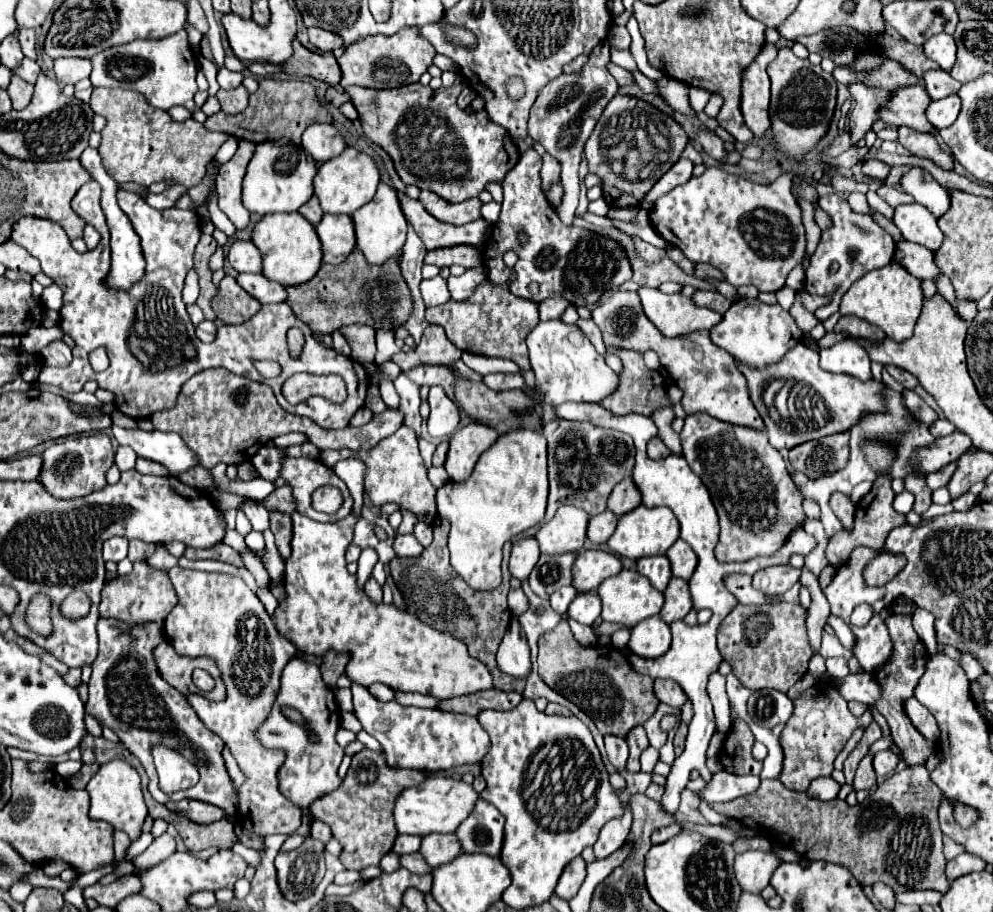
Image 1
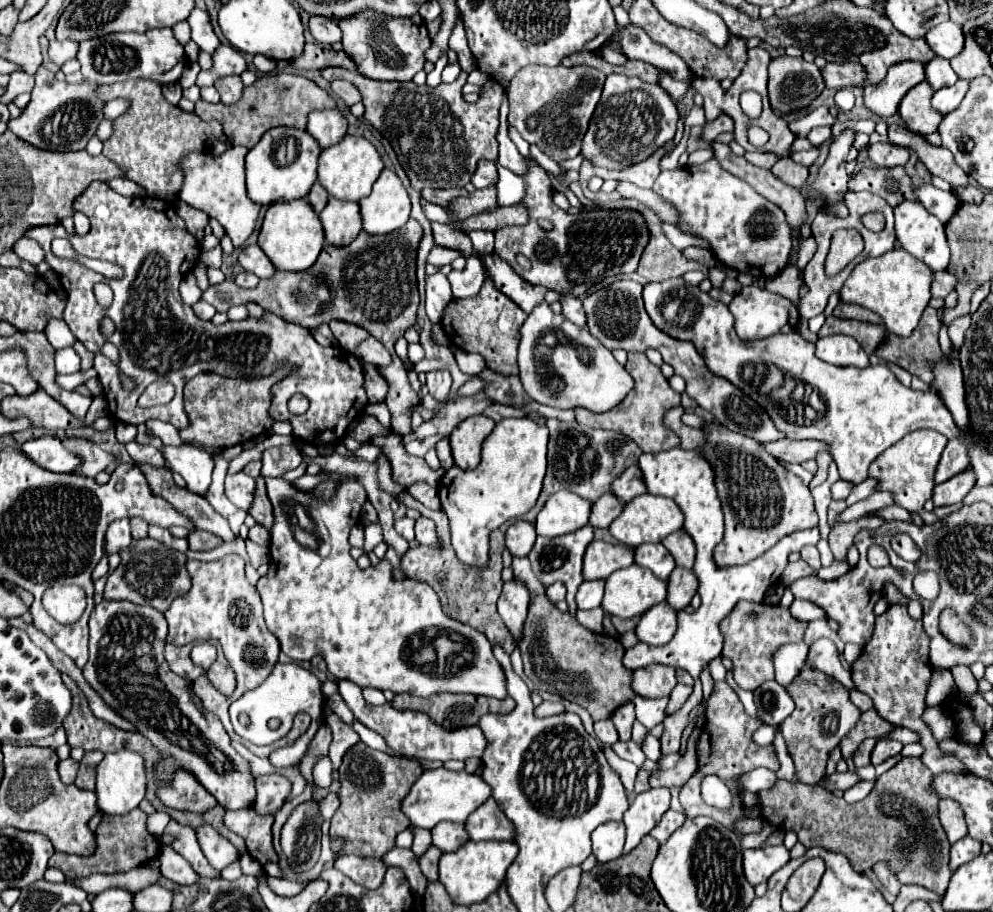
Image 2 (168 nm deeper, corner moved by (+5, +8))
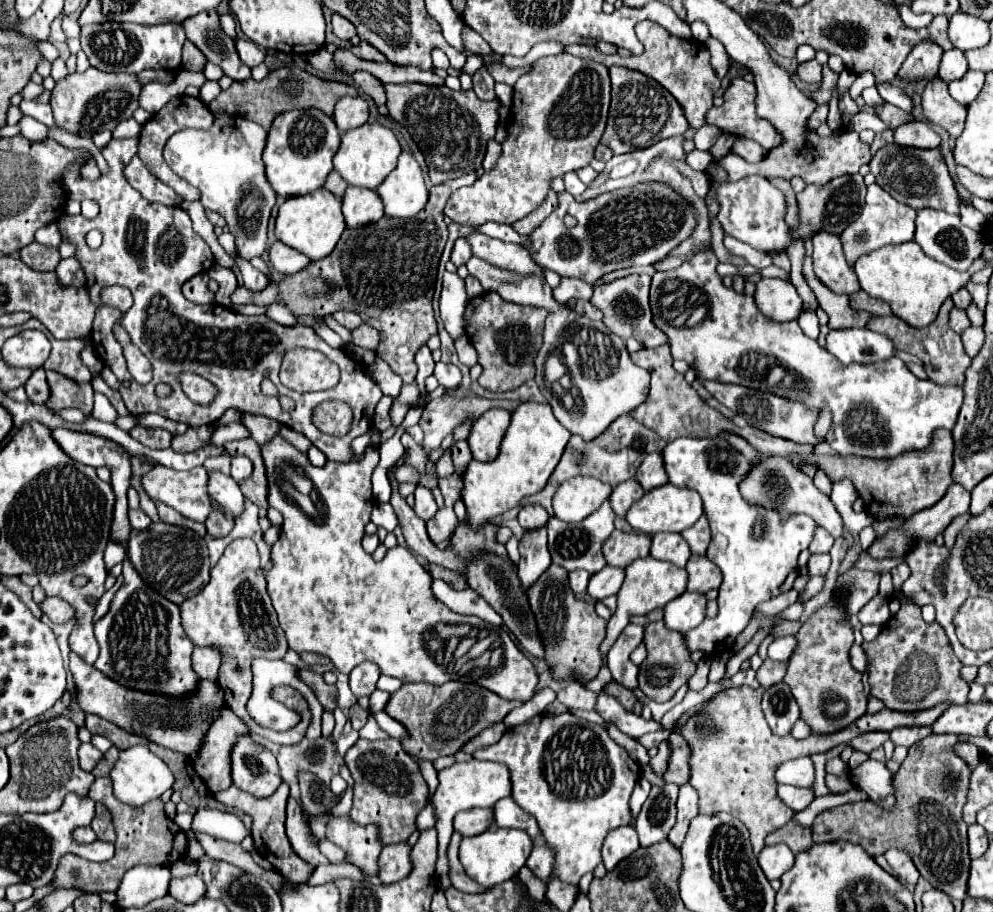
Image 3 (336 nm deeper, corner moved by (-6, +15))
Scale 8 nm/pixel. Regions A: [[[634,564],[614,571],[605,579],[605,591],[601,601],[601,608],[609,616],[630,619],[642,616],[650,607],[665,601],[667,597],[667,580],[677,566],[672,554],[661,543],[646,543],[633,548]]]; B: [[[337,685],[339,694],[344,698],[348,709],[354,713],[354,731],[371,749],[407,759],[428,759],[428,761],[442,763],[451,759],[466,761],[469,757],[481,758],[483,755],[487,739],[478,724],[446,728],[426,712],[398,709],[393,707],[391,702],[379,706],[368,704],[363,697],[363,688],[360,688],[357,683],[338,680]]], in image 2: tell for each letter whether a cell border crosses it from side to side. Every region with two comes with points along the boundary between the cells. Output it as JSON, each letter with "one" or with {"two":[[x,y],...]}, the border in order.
{"A":{"two":[[634,564],[648,568],[658,578],[666,581]]},"B":{"two":[[355,720],[375,730],[395,754]]}}

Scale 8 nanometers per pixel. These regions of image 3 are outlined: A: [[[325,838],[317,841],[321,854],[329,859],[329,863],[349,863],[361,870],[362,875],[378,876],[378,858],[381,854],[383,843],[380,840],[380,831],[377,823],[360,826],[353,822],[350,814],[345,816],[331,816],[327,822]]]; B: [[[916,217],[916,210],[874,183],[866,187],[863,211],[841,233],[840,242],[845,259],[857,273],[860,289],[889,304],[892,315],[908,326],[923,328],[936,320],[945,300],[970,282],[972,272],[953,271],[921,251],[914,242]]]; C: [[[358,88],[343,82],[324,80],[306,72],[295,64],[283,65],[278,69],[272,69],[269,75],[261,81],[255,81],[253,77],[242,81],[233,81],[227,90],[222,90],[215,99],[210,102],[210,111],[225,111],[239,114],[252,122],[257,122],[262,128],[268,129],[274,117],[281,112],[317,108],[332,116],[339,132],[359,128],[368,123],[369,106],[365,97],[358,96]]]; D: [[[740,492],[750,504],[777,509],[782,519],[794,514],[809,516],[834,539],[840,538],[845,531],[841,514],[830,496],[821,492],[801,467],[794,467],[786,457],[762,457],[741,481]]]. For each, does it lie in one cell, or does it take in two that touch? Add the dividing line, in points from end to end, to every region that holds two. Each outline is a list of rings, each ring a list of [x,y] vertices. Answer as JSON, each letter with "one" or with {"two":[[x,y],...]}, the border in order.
{"A":{"two":[[325,838],[332,841],[343,852],[345,862]]},"B":{"two":[[913,241],[887,244],[872,249],[863,253],[854,262],[854,265]]},"C":{"two":[[357,96],[344,95],[335,104],[332,115]]},"D":"one"}

